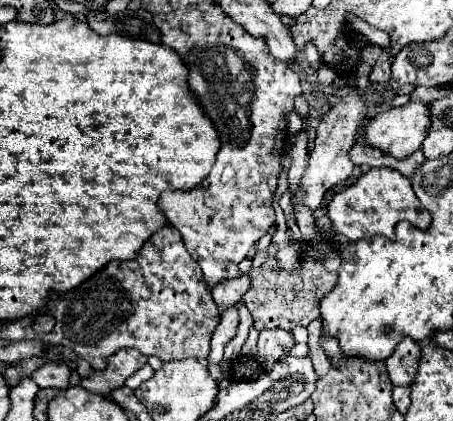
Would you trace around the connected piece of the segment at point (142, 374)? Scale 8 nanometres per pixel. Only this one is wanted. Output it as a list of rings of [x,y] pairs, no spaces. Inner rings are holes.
[[[145,364],[145,366],[143,366],[143,368],[139,368],[131,378],[127,378],[127,380],[125,380],[125,384],[127,384],[131,390],[135,390],[141,382],[149,380],[149,378],[153,376],[153,372],[155,372],[155,370],[153,370],[149,364]]]

